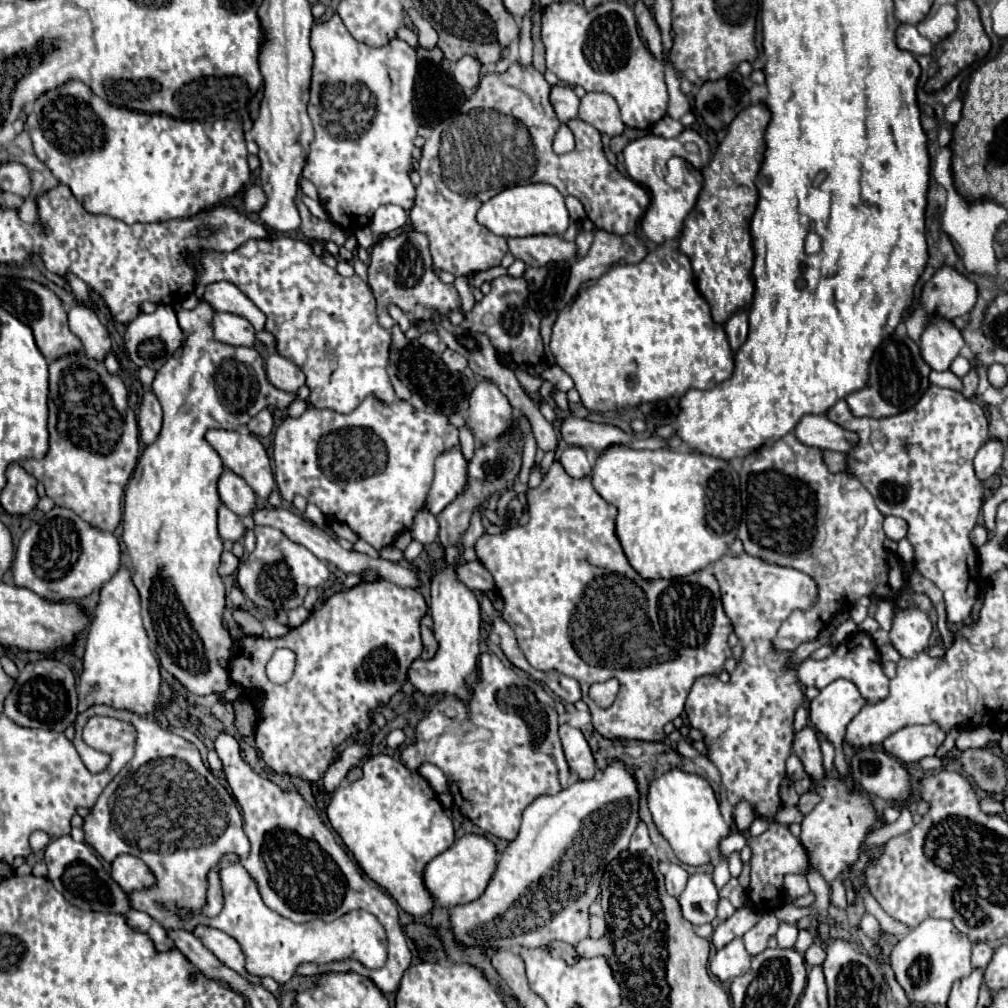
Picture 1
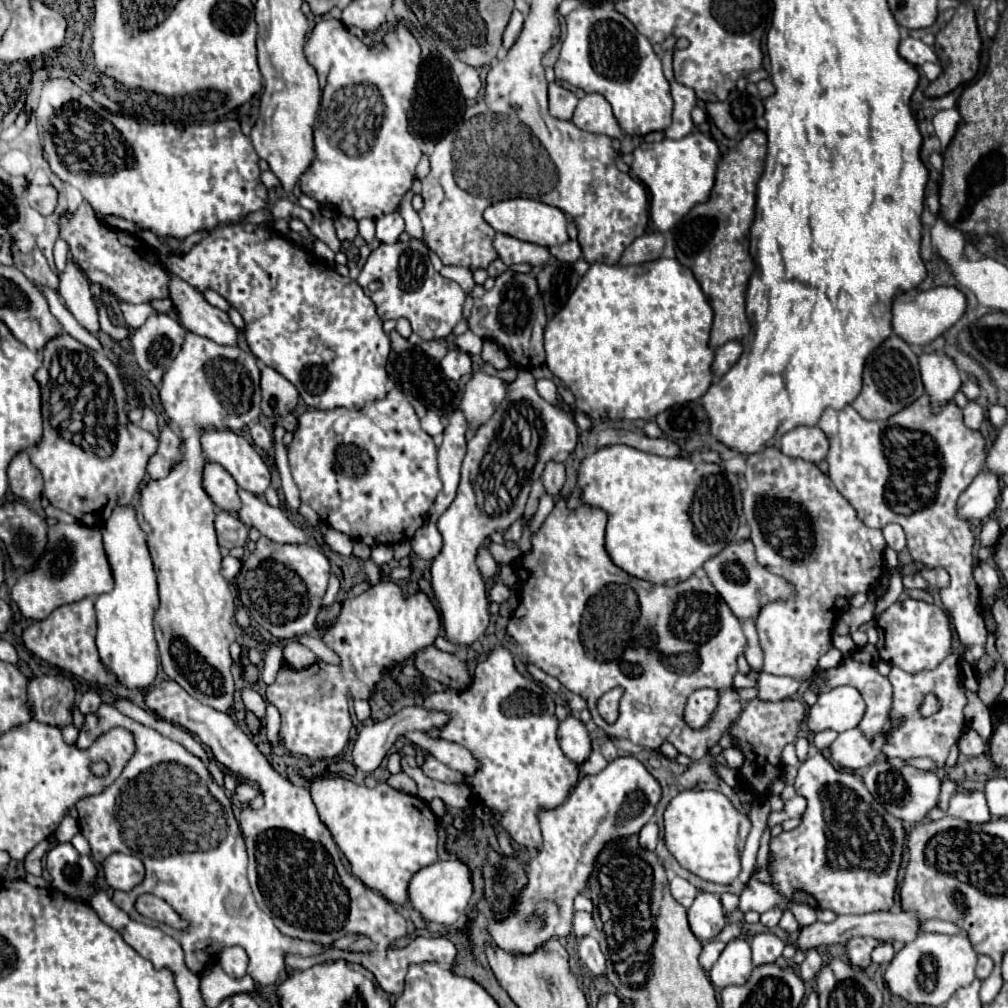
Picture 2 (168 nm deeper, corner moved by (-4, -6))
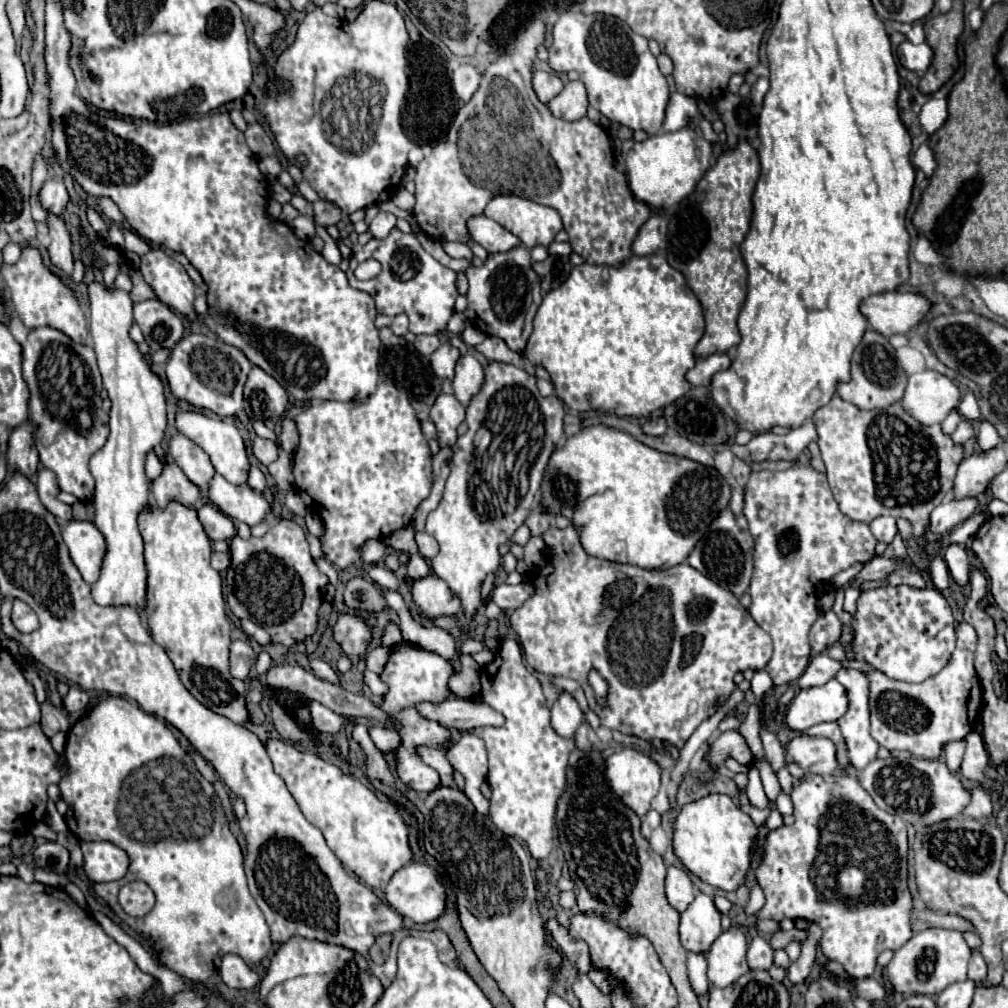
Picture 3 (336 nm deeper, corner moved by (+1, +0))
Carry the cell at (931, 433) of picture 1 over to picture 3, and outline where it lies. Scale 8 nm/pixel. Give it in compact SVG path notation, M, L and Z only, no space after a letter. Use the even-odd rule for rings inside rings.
M834 396L826 406L816 410L812 422L818 430L818 446L826 464L828 484L840 510L848 518L866 524L878 516L902 516L912 522L914 536L924 536L930 512L942 502L946 494L952 492L964 448L954 446L952 438L942 434L940 424L922 426L900 404L892 404L882 410L860 410L840 396Z

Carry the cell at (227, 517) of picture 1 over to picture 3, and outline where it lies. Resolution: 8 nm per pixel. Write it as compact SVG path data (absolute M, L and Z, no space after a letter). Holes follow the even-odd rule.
M204 504L198 508L198 520L210 540L230 540L236 536L236 526L232 518L224 516L216 506Z

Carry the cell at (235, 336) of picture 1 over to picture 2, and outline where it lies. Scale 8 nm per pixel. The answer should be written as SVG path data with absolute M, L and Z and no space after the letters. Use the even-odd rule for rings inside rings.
M171 274L169 290L179 320L187 330L223 346L237 346L237 328L231 324L227 312L207 304L193 286L175 274Z

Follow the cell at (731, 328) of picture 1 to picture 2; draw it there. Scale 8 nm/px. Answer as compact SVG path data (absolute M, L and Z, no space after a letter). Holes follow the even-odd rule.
M731 340L731 342L723 344L723 348L719 346L715 350L715 360L713 360L715 376L723 376L737 362L737 358L741 356L741 350L743 350L743 346L737 340Z

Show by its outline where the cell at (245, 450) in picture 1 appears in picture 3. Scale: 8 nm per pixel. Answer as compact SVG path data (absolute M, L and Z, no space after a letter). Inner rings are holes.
M178 410L176 412L176 428L180 434L188 436L192 442L196 442L210 456L210 462L218 474L222 474L232 484L246 484L250 462L246 456L244 440L234 424L228 424L228 422L216 420L216 418L208 418L206 414L200 414L200 412Z

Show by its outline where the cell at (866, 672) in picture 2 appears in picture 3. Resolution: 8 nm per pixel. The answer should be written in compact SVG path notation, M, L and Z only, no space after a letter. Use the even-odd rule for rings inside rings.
M840 670L836 680L848 692L848 712L836 720L848 746L850 764L864 770L876 760L878 744L870 736L870 710L868 710L868 678L860 670Z

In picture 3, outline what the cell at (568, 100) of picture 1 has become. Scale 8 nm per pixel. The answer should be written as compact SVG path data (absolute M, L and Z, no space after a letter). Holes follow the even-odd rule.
M534 70L534 74L532 74L532 88L534 88L538 100L546 104L550 98L554 98L554 96L564 88L564 84L562 84L562 80L560 80L556 74L552 74L552 72Z

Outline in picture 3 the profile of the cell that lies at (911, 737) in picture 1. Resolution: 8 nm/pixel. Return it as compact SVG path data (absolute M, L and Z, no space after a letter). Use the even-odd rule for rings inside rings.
M960 622L956 628L958 644L952 654L950 666L946 666L936 676L930 676L928 680L920 684L906 684L886 678L880 672L864 672L868 676L868 690L870 690L870 722L872 722L872 738L888 748L888 750L906 750L916 758L938 758L942 748L948 742L966 738L968 732L972 732L974 724L970 722L970 712L978 710L982 706L982 688L974 670L974 650L976 650L976 632L970 624Z

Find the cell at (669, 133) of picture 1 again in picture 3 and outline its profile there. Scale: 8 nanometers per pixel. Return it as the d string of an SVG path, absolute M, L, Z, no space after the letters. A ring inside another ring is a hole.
M670 94L670 102L666 108L666 120L664 120L664 130L674 132L690 124L690 120L698 114L698 104L694 98L686 94Z

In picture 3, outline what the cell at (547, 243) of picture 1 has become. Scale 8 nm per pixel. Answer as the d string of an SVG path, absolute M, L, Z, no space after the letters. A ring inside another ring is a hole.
M484 214L470 216L466 226L468 226L470 238L476 240L480 246L484 246L486 252L506 252L520 244L516 236L512 236L508 230L504 230L500 224L486 218Z

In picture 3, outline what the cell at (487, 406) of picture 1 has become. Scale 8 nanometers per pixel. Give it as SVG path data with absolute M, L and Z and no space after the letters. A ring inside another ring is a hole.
M472 354L460 356L460 360L456 362L456 376L452 380L454 396L466 406L482 384L484 384L484 368L478 362L478 358L474 358Z

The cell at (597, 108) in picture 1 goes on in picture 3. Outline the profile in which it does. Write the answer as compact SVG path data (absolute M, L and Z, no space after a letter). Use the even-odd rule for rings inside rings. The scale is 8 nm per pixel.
M566 82L564 90L554 96L548 104L548 110L552 112L552 116L560 118L560 120L580 120L586 116L586 108L588 108L588 96L586 96L586 88L582 82Z

